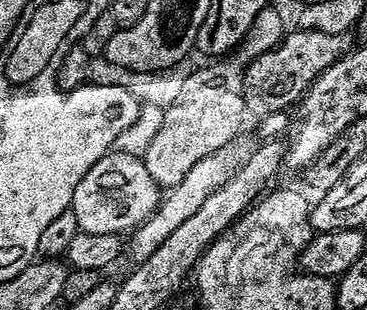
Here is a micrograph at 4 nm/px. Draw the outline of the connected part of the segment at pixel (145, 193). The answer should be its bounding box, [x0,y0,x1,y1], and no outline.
[71,151,159,233]

